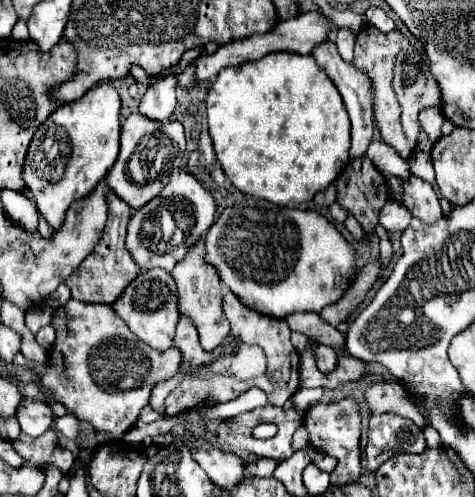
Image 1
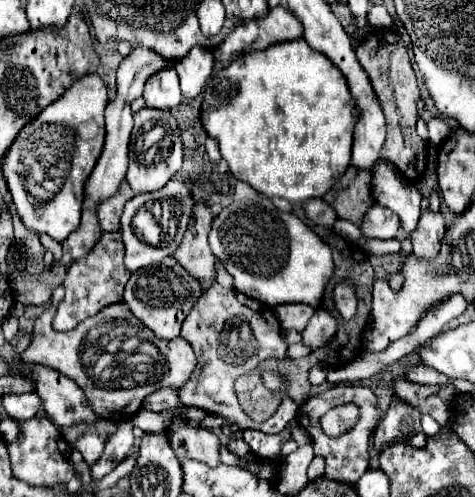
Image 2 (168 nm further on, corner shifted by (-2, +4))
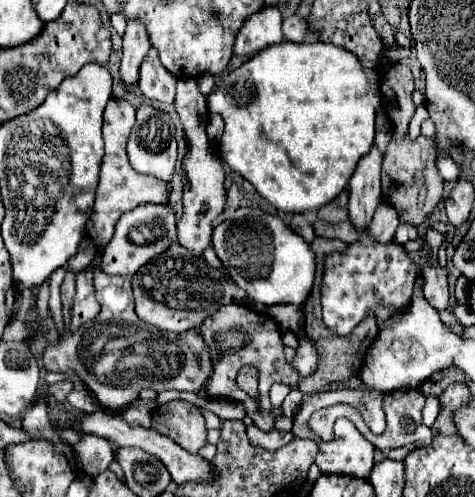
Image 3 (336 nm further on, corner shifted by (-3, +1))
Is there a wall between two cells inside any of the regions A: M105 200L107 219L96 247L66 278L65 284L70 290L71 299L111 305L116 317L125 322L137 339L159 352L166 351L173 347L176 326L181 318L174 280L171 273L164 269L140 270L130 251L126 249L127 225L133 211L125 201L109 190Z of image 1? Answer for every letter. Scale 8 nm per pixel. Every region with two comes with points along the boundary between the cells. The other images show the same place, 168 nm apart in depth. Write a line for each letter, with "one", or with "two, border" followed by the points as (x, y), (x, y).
A: two, border (141, 271), (125, 288), (111, 305)

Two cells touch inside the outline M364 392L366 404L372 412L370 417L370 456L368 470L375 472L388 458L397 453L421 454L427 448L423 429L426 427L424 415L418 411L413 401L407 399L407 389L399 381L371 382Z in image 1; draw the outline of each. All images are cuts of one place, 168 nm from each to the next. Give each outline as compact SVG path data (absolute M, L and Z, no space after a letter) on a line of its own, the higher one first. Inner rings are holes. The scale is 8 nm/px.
M399 381L371 382L365 391L364 399L372 415L397 414L412 420L419 428L426 427L424 415L418 411L413 401L407 399L407 389Z
M392 413L370 417L370 456L365 463L370 472L376 473L394 454L421 454L426 448L423 428L412 420Z

